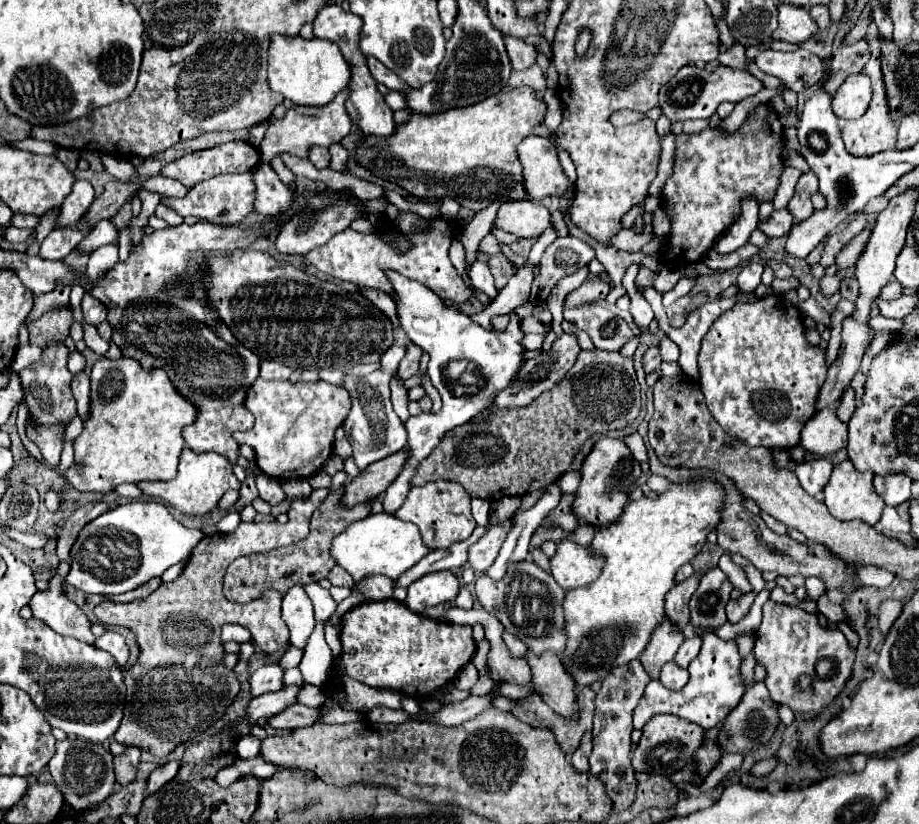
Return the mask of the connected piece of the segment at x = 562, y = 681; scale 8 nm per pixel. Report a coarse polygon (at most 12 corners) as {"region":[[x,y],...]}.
{"region":[[527,650],[535,694],[575,718],[575,682],[553,652]]}

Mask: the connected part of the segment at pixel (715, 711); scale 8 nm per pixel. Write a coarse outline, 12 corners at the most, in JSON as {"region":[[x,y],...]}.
{"region":[[703,634],[689,682],[651,680],[635,710],[643,728],[675,714],[719,726],[745,694],[733,640]]}

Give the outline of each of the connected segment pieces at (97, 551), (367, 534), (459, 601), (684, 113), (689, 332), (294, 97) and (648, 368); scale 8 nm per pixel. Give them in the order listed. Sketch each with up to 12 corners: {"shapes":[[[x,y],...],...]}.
{"shapes":[[[161,502],[91,520],[67,582],[123,594],[189,558],[201,530]],[[387,512],[353,522],[331,556],[355,580],[330,617],[335,629],[373,574],[397,580],[429,548]],[[467,586],[459,590],[455,606],[463,610],[473,608],[473,596]],[[695,64],[661,88],[671,122],[763,90],[747,70]],[[643,292],[659,328],[677,342],[681,370],[699,380],[697,354],[709,326],[737,296],[707,302],[681,328],[665,318],[661,294]],[[271,36],[267,82],[297,106],[349,84],[337,44]],[[647,350],[643,356],[645,374],[657,372],[661,364],[659,350]]]}

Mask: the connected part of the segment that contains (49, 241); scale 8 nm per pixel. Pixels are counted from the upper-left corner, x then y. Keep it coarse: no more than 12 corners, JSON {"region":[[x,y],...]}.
{"region":[[55,228],[41,244],[41,256],[63,260],[87,232]]}

